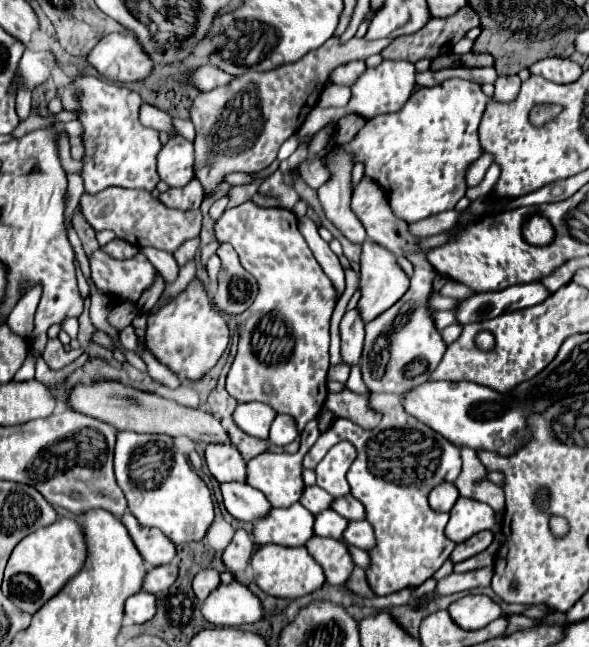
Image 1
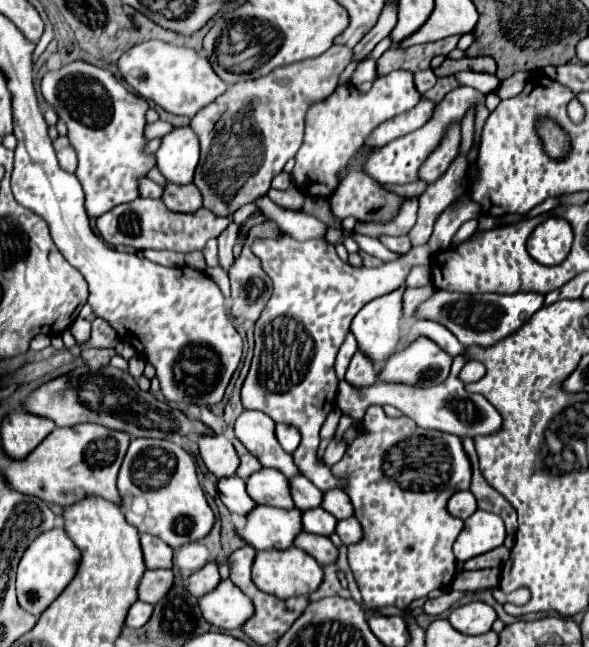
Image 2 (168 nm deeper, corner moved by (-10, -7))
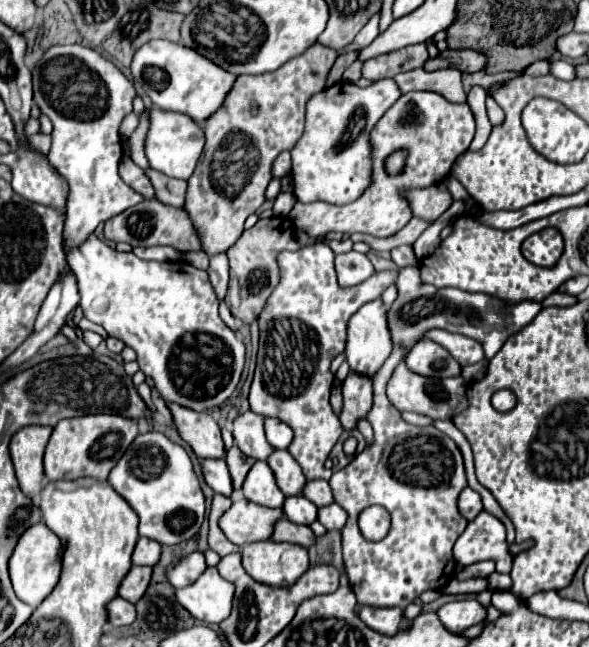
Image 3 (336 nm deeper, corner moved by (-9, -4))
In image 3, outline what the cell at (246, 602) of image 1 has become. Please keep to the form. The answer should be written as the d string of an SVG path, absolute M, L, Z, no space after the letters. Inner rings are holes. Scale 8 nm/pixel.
M208 568L194 584L176 590L176 596L194 618L220 624L232 612L234 584L224 580L218 568Z

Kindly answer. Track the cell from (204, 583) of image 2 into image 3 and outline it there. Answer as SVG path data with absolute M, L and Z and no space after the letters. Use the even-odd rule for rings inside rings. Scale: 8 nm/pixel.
M192 552L192 554L184 556L180 562L176 562L176 566L168 572L168 580L174 588L186 588L186 586L194 584L206 568L208 566L206 566L204 554Z

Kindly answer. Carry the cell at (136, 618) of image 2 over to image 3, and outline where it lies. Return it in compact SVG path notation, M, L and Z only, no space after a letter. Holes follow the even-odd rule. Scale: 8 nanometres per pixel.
M114 598L108 604L108 620L114 626L128 626L136 620L136 606L124 598Z

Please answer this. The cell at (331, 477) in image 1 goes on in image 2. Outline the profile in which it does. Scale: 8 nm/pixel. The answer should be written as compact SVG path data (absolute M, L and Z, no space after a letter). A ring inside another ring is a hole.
M289 235L281 239L257 239L253 253L261 259L263 271L273 281L273 295L255 323L255 355L241 389L243 407L263 411L275 423L297 427L301 445L293 453L293 461L301 475L321 491L341 487L339 479L335 479L331 469L317 457L321 425L335 409L339 379L333 365L337 351L357 311L371 299L399 289L413 265L429 265L431 249L429 245L411 247L405 257L375 269L355 269L343 263L335 253L335 245L325 239L311 239L305 243Z

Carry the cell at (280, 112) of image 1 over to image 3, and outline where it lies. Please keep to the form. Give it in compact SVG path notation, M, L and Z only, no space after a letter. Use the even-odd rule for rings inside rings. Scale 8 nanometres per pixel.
M314 44L302 56L288 60L274 72L238 76L222 108L202 126L206 146L194 174L188 180L186 212L198 226L206 254L226 252L242 234L244 220L266 202L266 186L272 180L272 164L280 152L296 146L304 132L304 110L310 96L326 90L330 68L338 52Z

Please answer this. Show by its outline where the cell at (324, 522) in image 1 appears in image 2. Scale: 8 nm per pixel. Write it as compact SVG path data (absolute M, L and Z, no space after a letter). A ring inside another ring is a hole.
M321 507L315 511L303 511L303 531L317 533L317 535L331 535L335 533L337 519L323 511Z

